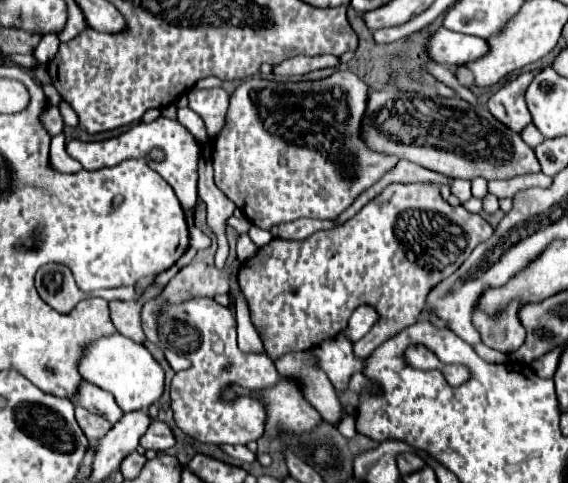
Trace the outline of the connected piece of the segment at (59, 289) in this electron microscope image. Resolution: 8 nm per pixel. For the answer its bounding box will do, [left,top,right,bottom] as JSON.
[35,265,85,313]

